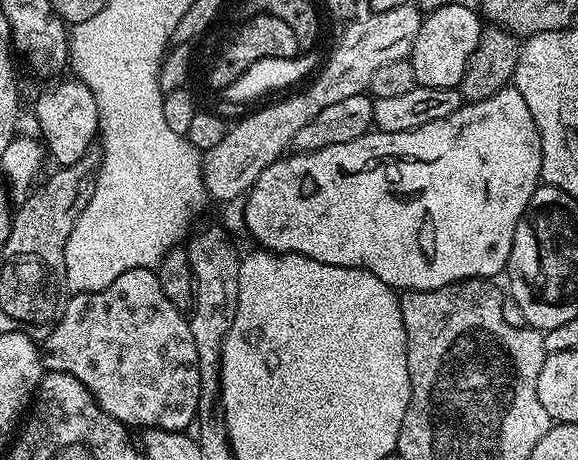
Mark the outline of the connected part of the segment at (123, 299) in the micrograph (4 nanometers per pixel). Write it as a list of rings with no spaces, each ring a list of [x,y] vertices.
[[[150,267],[129,269],[129,273],[121,273],[121,277],[117,277],[117,281],[113,281],[113,285],[100,291],[80,291],[72,294],[61,313],[61,321],[57,321],[54,329],[48,333],[46,339],[42,340],[41,354],[43,366],[47,371],[69,373],[73,377],[77,377],[77,381],[81,381],[81,385],[85,385],[89,389],[89,393],[97,401],[100,409],[128,428],[150,429],[156,427],[166,431],[186,432],[187,426],[190,423],[192,426],[196,422],[199,413],[199,362],[197,361],[197,345],[193,345],[191,324],[181,308],[173,305],[173,301],[169,301],[169,297],[165,297],[158,274]]]

